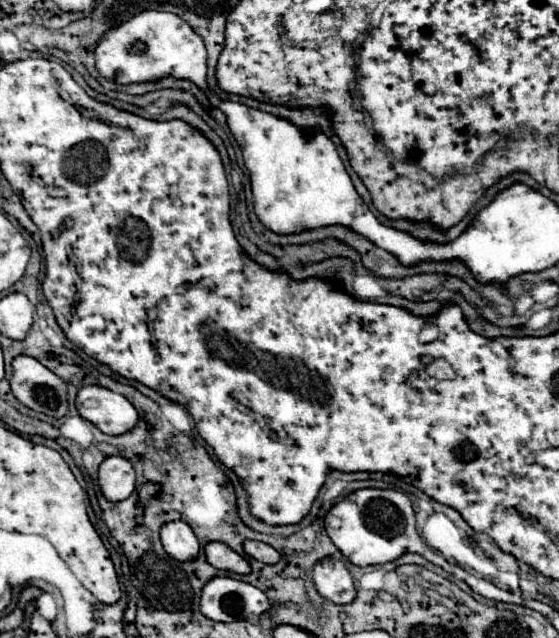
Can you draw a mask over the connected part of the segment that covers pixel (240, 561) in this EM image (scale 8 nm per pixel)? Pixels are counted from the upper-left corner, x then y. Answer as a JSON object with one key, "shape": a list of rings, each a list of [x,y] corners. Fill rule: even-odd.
{"shape":[[[219,541],[207,543],[205,545],[205,555],[207,555],[207,561],[217,569],[231,571],[231,573],[249,573],[251,571],[247,559],[241,557],[239,553],[235,553],[225,543],[219,543]]]}

